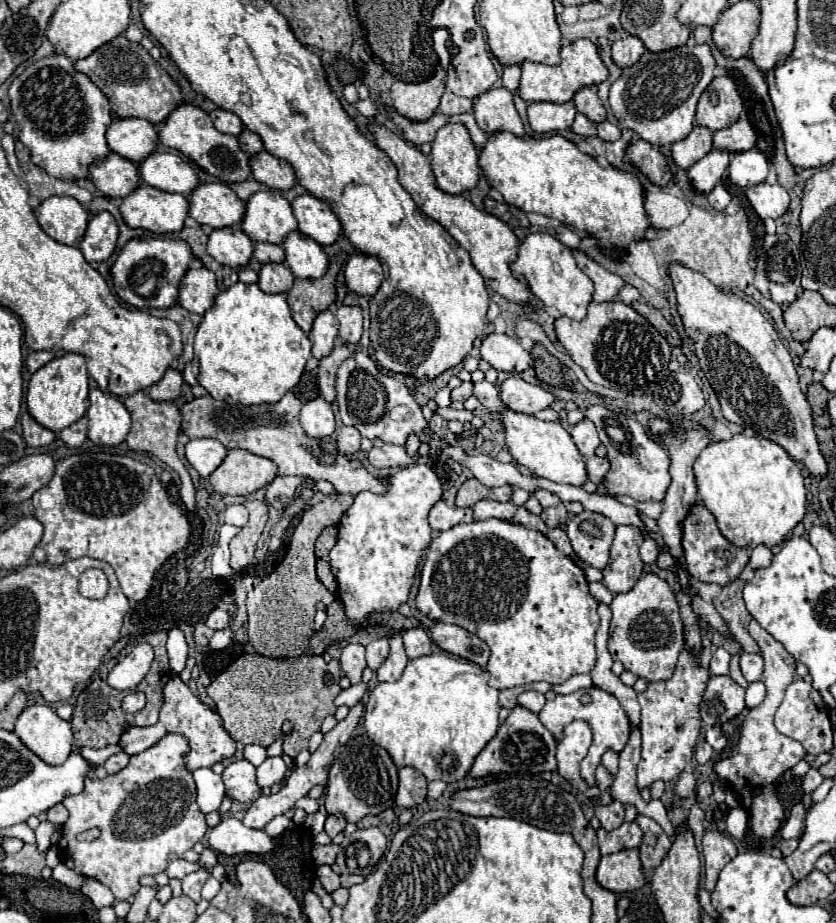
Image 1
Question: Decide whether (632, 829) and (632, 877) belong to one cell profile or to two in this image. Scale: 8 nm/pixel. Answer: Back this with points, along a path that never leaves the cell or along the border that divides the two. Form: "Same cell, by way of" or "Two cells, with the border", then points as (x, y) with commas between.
Two cells, with the border (601, 855), (613, 854), (616, 852), (621, 852), (625, 849), (638, 849)

